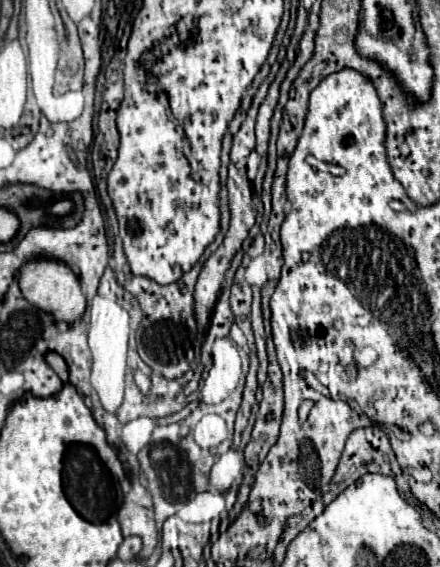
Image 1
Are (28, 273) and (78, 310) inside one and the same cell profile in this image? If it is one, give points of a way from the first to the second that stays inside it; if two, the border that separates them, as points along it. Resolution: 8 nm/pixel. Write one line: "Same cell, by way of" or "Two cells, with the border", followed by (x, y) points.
Same cell, by way of (55, 295)

